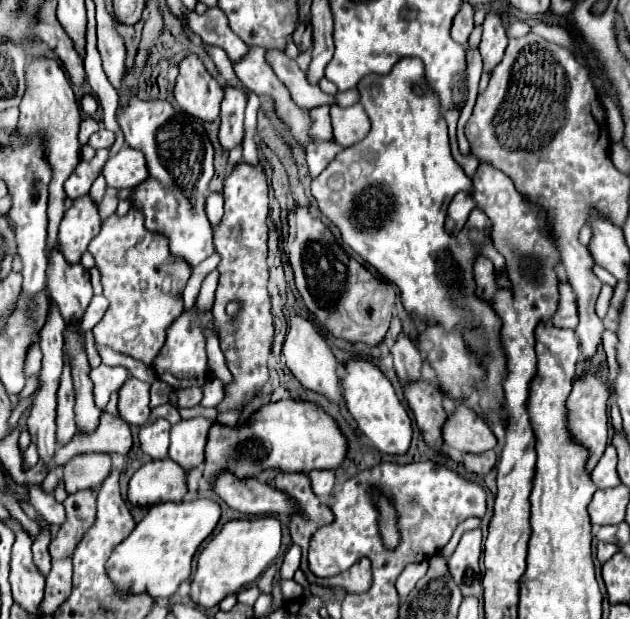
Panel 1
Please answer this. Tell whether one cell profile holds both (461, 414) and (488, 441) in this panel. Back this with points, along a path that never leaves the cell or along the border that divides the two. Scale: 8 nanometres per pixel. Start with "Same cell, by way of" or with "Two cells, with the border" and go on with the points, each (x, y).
Same cell, by way of (470, 433)

